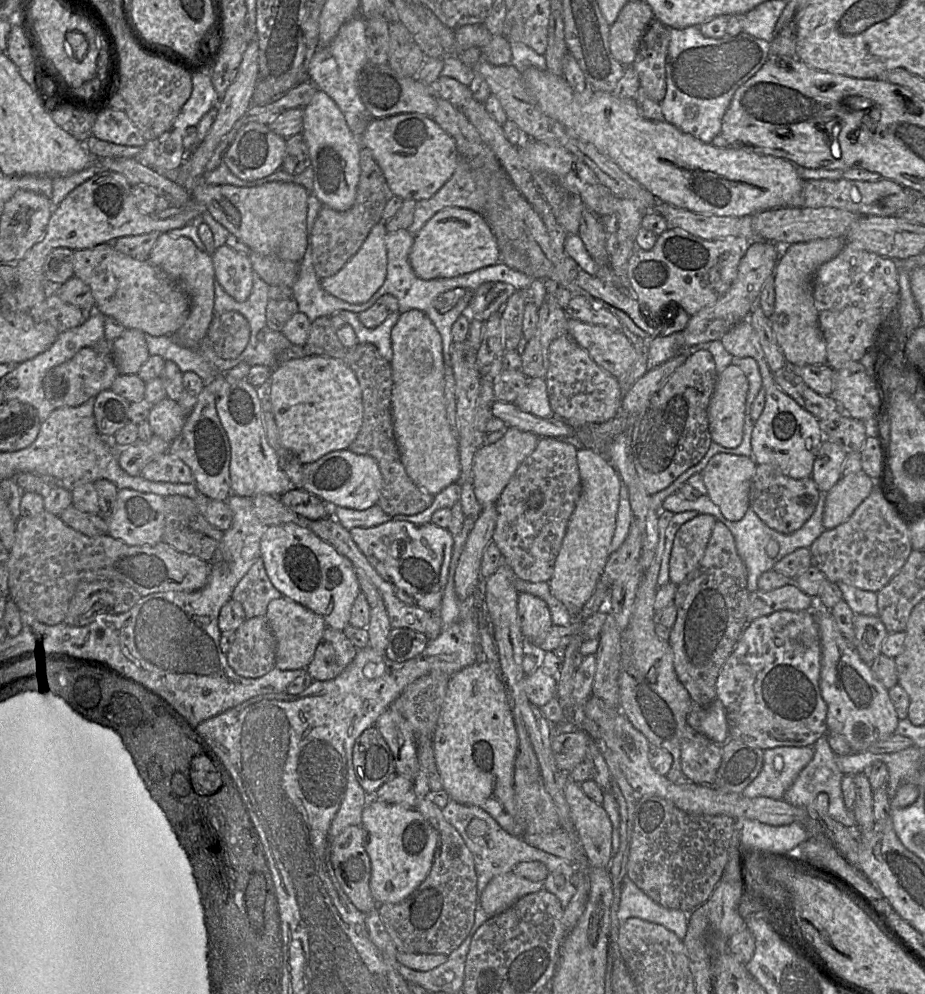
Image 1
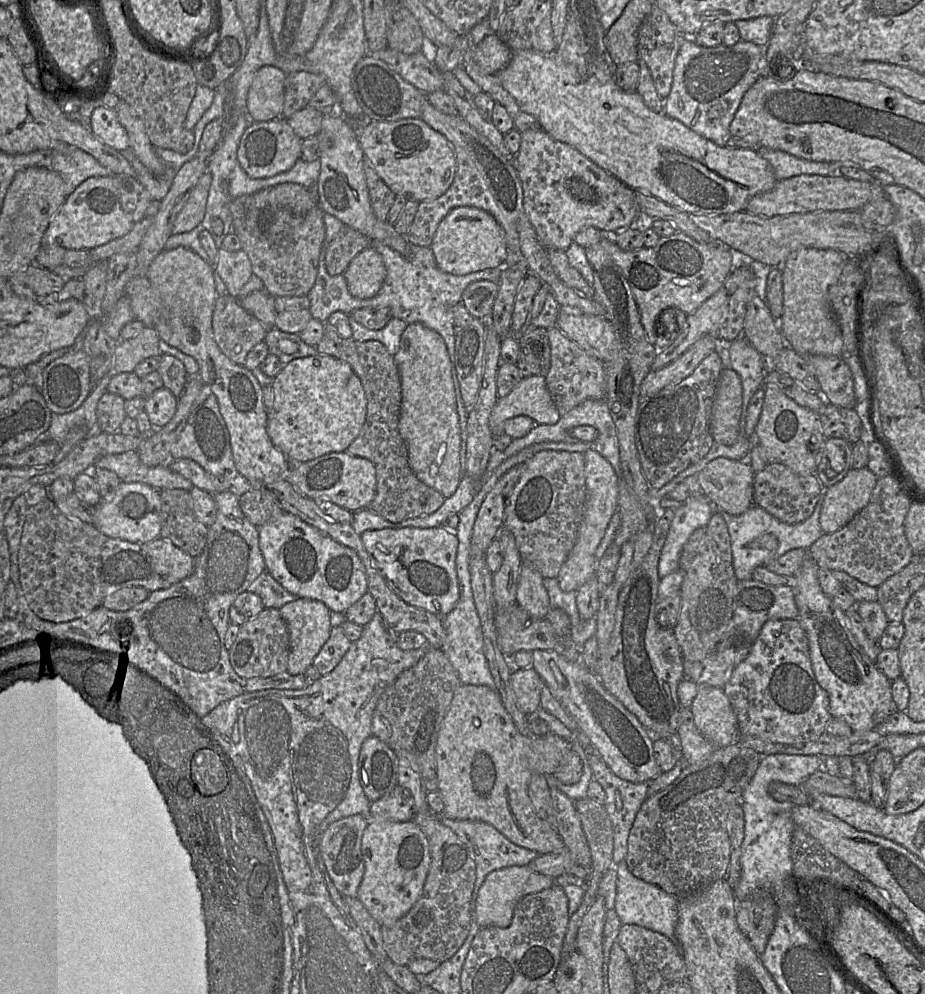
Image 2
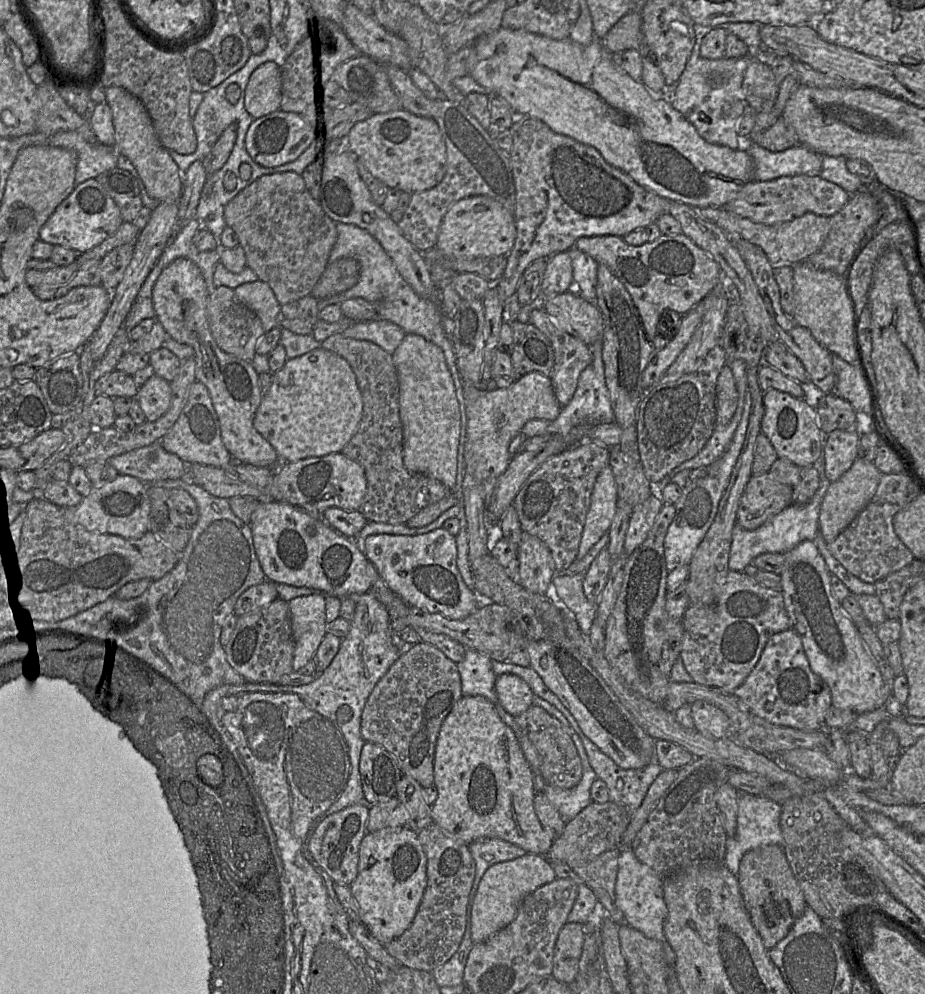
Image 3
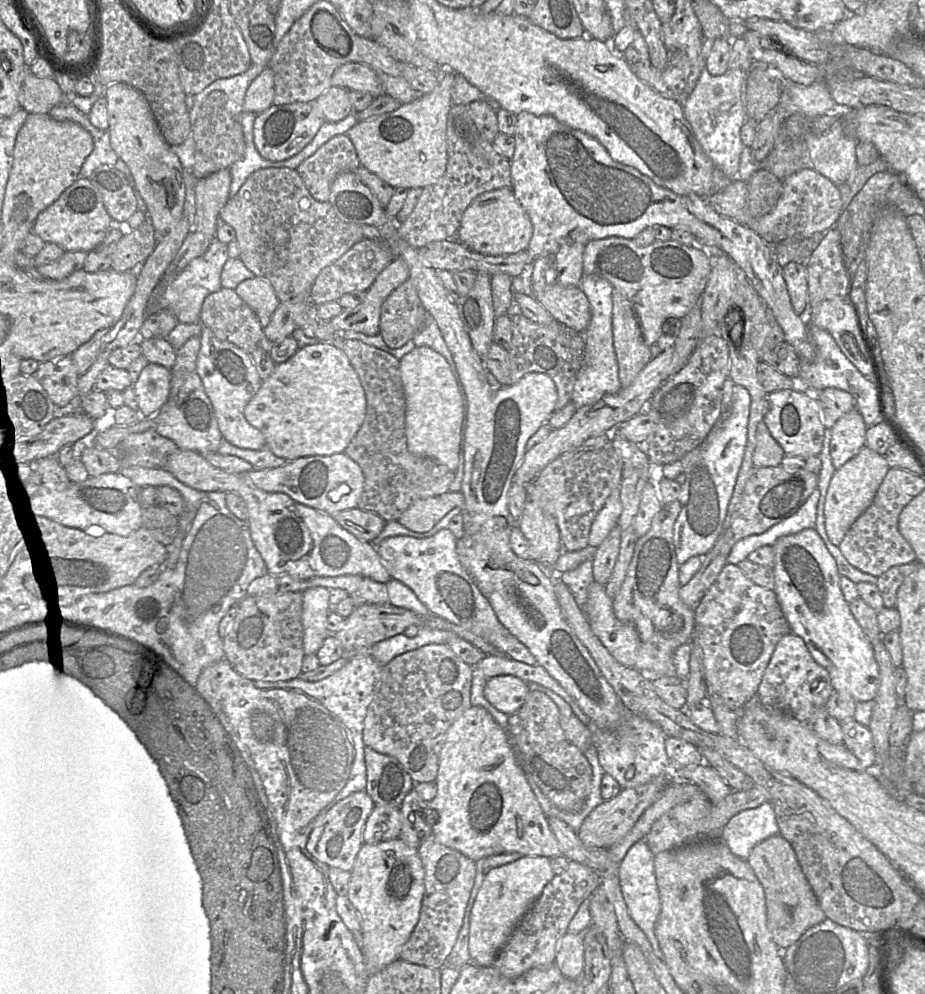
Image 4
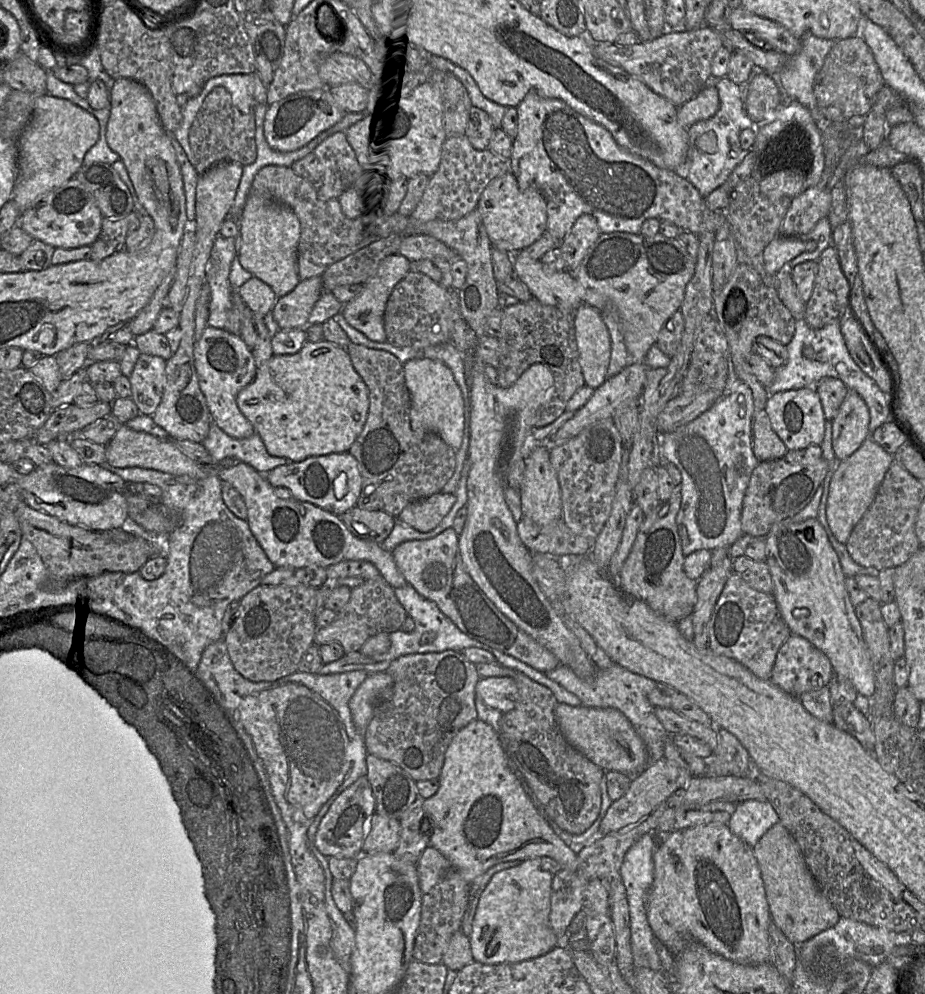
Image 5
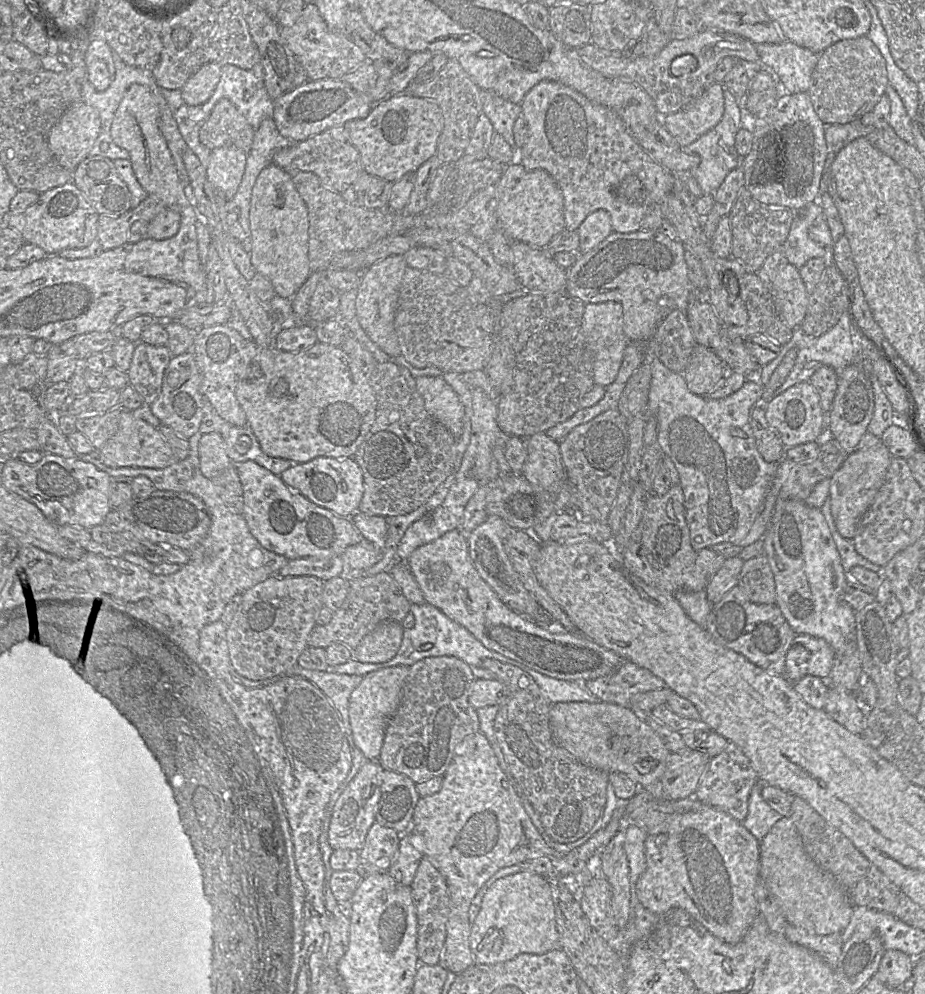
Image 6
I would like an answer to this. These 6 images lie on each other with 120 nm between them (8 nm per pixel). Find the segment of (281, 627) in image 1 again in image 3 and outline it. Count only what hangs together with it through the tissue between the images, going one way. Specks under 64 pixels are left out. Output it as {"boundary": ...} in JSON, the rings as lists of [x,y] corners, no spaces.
{"boundary":[[[310,594],[288,601],[294,640],[294,671],[300,670],[312,659],[327,633],[326,596]]]}

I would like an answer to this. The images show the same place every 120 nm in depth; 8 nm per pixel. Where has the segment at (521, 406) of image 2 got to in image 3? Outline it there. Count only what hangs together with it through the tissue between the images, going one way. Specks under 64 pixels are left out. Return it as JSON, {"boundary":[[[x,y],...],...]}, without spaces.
{"boundary":[[[529,373],[508,388],[487,390],[486,383],[481,380],[480,387],[464,384],[463,390],[467,416],[465,475],[470,475],[484,490],[487,512],[487,505],[496,483],[512,460],[513,456],[509,453],[511,441],[532,419],[554,422],[562,407],[554,394],[551,378],[542,373]]]}

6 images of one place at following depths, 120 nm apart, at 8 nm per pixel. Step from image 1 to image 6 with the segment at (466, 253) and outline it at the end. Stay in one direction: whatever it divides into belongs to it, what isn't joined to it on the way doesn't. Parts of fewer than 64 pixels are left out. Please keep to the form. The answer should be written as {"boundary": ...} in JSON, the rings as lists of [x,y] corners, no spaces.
{"boundary":[[[515,150],[512,162],[505,165],[496,184],[498,227],[506,236],[511,241],[545,248],[554,236],[565,230],[563,204],[562,191],[554,178],[543,169],[525,169]]]}

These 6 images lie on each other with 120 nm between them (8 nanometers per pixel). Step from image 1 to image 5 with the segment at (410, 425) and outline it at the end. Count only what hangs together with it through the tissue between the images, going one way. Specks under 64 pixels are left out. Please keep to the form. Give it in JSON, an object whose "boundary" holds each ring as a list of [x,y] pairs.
{"boundary":[[[428,358],[404,363],[405,383],[410,393],[410,424],[416,434],[434,432],[458,451],[464,435],[464,400],[453,373],[443,362]]]}

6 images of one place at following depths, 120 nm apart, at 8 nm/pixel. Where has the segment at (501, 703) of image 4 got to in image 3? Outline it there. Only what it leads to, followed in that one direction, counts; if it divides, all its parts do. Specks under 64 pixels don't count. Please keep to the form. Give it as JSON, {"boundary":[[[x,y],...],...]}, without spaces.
{"boundary":[[[506,673],[497,677],[495,692],[501,706],[516,717],[533,705],[534,693],[519,676]]]}

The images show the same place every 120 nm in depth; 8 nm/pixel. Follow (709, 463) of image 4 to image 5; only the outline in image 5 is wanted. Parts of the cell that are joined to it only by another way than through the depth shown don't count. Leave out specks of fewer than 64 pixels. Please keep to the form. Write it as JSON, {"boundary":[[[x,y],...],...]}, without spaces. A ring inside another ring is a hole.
{"boundary":[[[734,381],[733,387],[723,395],[709,410],[691,422],[673,432],[659,433],[659,457],[673,464],[680,472],[682,480],[679,485],[681,505],[676,523],[681,539],[683,555],[686,557],[694,551],[714,550],[718,547],[729,547],[742,535],[741,512],[743,499],[753,470],[759,460],[753,452],[752,423],[754,401],[749,386],[741,381]],[[739,396],[744,397],[745,415],[739,417]]]}

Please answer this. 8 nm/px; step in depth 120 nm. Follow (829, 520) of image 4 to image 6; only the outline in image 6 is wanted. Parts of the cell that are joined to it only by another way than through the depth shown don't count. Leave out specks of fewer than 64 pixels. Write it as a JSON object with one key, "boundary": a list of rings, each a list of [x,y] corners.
{"boundary":[[[867,432],[857,449],[848,454],[841,467],[830,478],[831,514],[842,537],[854,538],[860,519],[869,509],[884,483],[891,458],[881,437]]]}

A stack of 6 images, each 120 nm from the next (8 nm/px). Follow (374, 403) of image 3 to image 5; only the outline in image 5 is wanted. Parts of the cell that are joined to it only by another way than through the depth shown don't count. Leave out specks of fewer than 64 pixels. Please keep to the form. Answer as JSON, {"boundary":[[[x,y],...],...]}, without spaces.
{"boundary":[[[351,342],[346,348],[352,365],[369,389],[369,411],[360,435],[348,453],[358,462],[362,490],[357,507],[369,511],[383,511],[397,518],[410,503],[439,493],[456,468],[456,451],[434,432],[416,434],[410,424],[411,398],[405,383],[404,364],[393,354]]]}

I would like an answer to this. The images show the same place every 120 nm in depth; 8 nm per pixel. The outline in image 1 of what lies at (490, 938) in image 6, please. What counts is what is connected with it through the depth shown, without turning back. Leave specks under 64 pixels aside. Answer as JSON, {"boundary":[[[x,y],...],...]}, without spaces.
{"boundary":[[[512,871],[493,877],[481,895],[485,913],[492,917],[512,906],[521,897],[544,889],[544,881],[534,882]]]}

